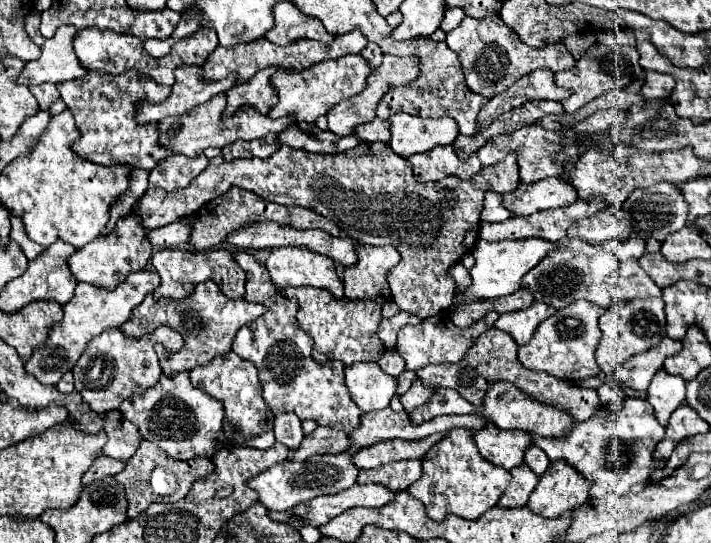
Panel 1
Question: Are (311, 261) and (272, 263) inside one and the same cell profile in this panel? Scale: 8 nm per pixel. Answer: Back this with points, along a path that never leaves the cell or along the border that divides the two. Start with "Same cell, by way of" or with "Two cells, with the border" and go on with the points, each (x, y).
Same cell, by way of (290, 256)

